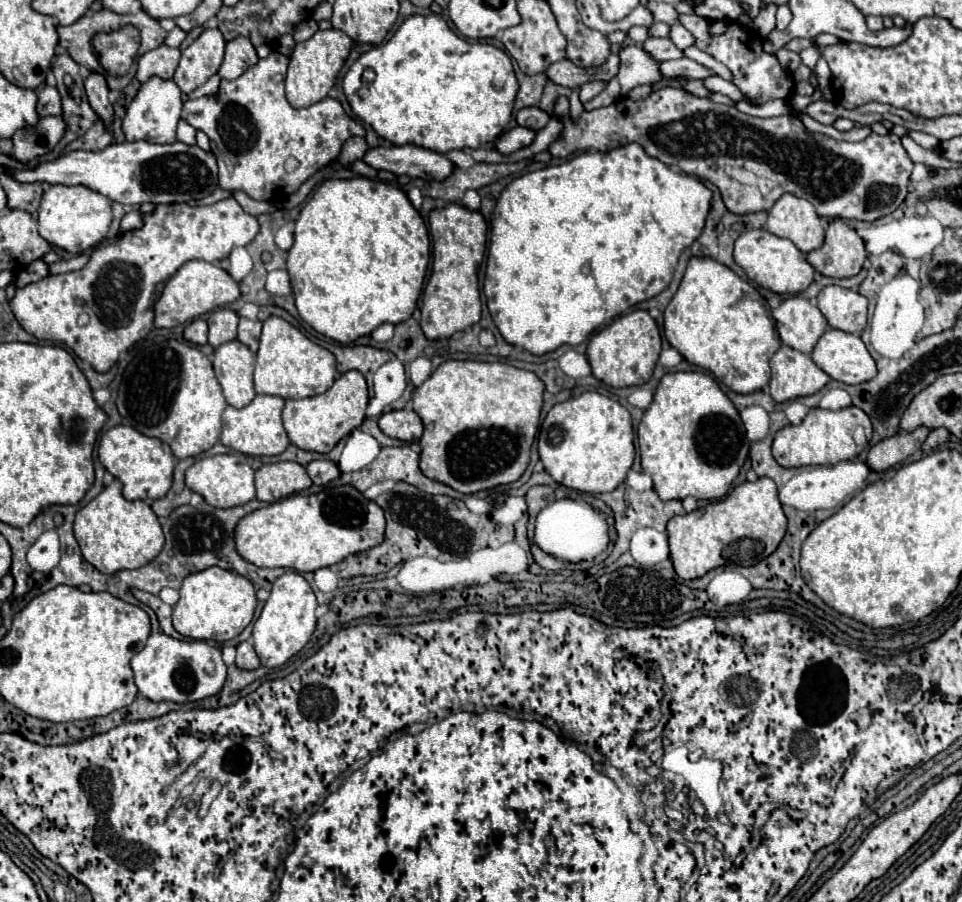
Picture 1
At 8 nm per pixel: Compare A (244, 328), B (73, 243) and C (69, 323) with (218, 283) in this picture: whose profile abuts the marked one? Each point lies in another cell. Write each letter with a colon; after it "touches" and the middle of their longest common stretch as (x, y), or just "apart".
A: apart
B: apart
C: touches (169, 279)

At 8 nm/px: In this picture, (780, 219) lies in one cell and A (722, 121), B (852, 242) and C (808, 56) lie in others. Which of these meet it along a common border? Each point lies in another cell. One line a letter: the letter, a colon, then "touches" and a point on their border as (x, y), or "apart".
A: touches (801, 198)
B: touches (822, 244)
C: apart

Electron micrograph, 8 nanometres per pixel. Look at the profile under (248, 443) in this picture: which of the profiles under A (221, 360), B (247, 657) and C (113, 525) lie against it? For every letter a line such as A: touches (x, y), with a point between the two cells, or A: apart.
A: touches (242, 406)
B: apart
C: apart

